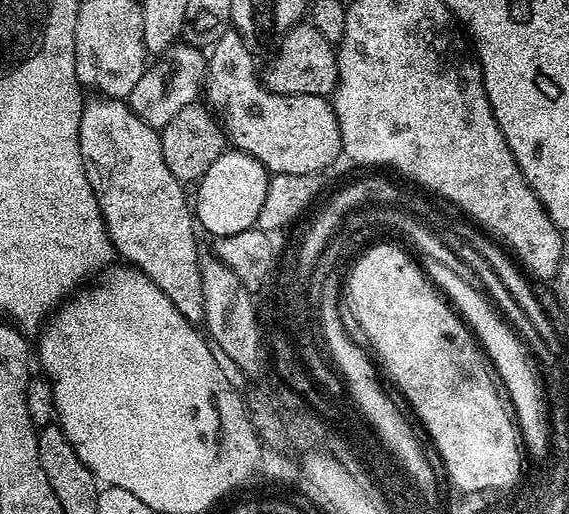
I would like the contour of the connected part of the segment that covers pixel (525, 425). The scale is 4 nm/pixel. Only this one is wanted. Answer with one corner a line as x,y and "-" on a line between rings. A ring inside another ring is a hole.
424,258
422,269
428,281
444,295
453,310
464,320
464,325
472,332
473,338
484,349
484,355
491,360
498,376
502,380
504,390
508,394
508,401
512,403
512,409
516,411
516,420
520,427
520,436
523,449
533,454
544,453
545,447
545,421
543,403
547,400
546,383
540,379
534,354
524,354
520,350
520,342
508,334
508,326
500,322
500,318
494,317
495,305
490,301
483,289
474,285
469,279
458,276
451,268
446,268
442,260

